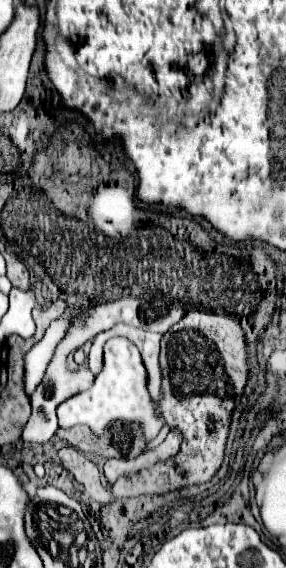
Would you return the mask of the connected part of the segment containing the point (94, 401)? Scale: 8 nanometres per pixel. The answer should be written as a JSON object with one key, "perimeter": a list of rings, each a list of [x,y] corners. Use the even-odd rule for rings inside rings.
{"perimeter":[[[111,338],[105,344],[105,366],[103,372],[95,378],[91,390],[81,392],[65,400],[57,408],[57,418],[61,428],[71,428],[77,424],[89,424],[91,428],[103,428],[103,420],[125,420],[139,422],[141,432],[147,440],[155,438],[163,428],[163,418],[159,416],[153,398],[147,392],[147,374],[139,350],[127,338]]]}

